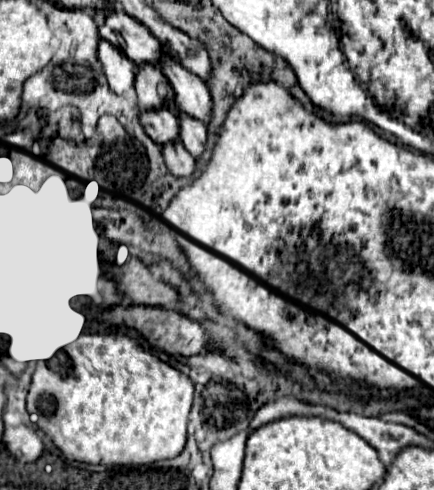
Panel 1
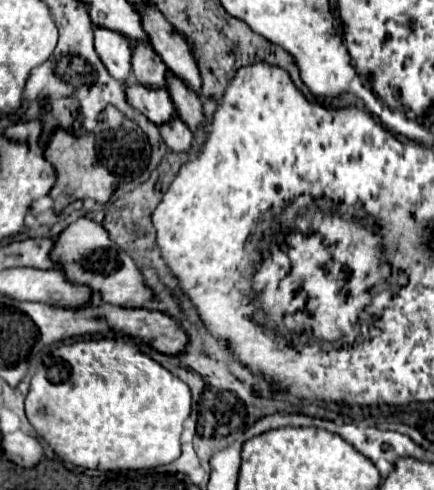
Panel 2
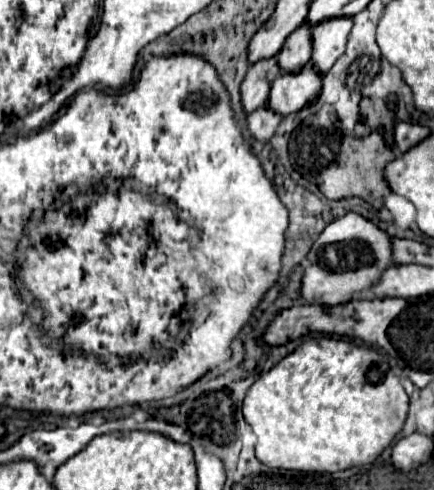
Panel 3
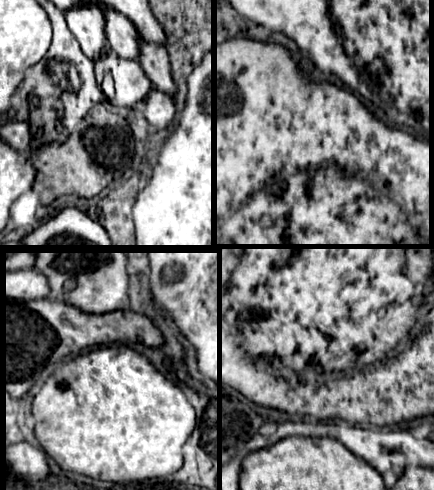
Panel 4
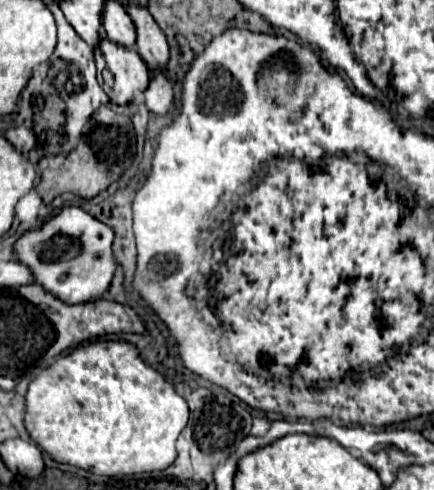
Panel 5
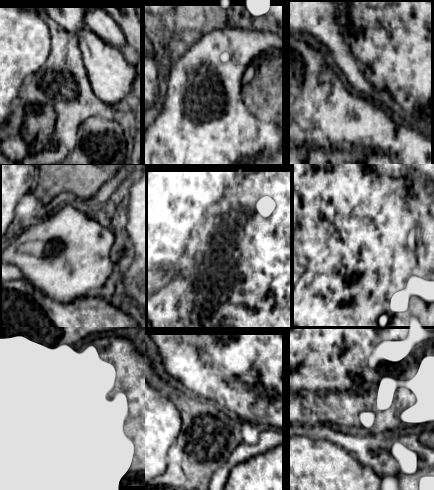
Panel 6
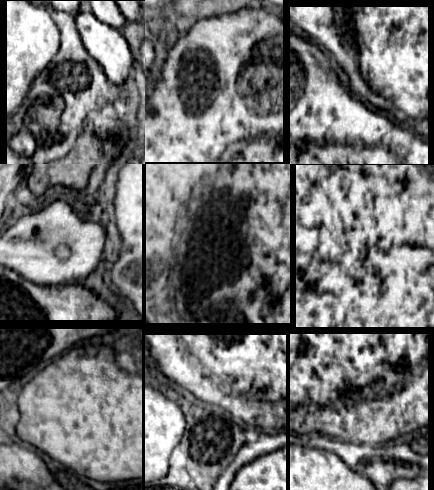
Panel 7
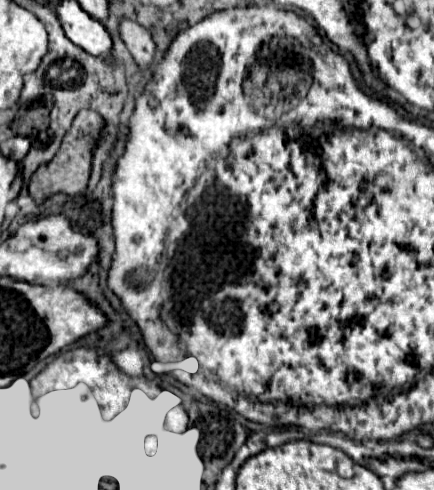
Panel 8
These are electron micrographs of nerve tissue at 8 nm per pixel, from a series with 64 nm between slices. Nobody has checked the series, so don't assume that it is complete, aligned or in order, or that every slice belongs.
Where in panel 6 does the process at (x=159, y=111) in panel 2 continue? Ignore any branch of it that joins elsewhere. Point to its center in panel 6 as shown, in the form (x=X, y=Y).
(x=112, y=78)

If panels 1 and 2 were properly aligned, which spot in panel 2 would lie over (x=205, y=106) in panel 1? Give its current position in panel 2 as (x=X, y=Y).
(x=210, y=97)

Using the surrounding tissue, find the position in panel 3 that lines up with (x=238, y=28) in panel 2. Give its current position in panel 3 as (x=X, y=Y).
(x=195, y=28)

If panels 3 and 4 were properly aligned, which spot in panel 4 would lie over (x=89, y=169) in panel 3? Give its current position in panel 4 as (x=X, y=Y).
(x=339, y=168)

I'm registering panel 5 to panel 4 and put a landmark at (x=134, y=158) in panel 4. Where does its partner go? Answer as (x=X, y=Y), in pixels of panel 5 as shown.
(x=140, y=159)

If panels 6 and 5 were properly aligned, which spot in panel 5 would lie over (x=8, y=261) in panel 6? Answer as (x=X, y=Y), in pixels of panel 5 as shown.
(x=6, y=260)

